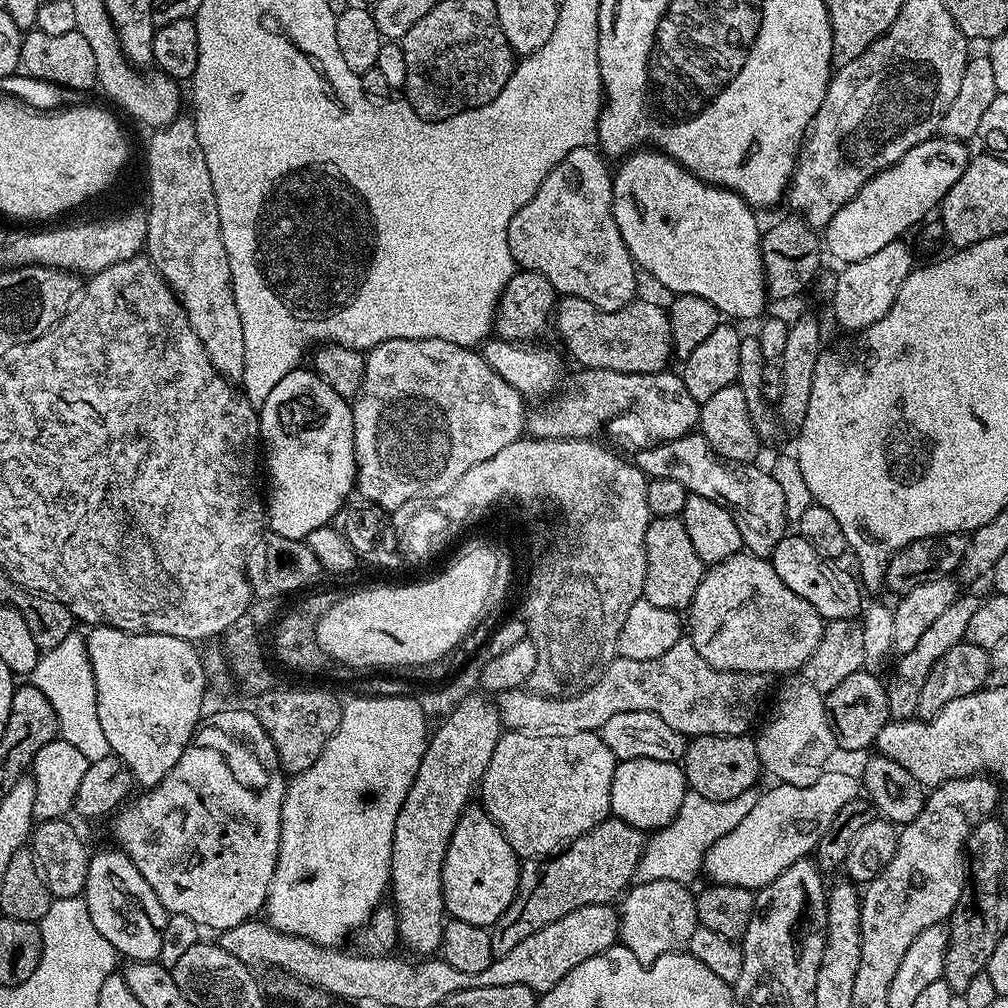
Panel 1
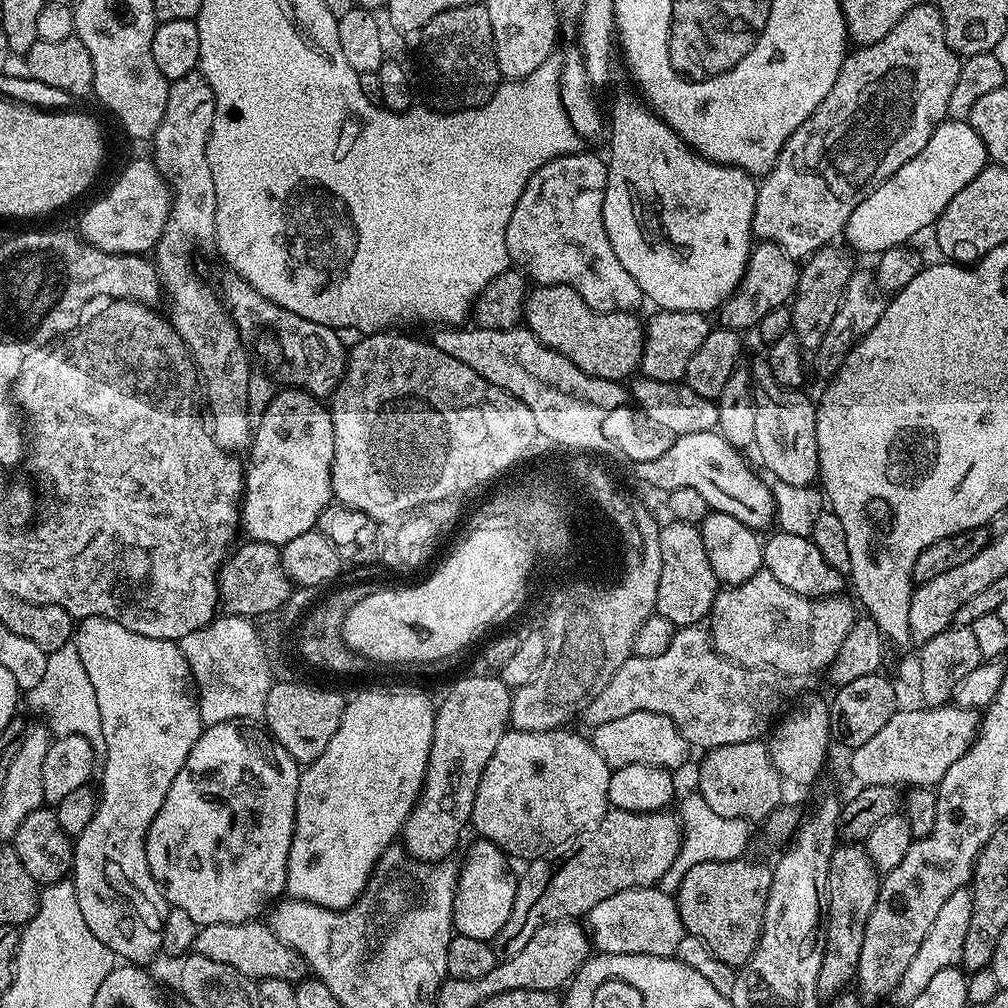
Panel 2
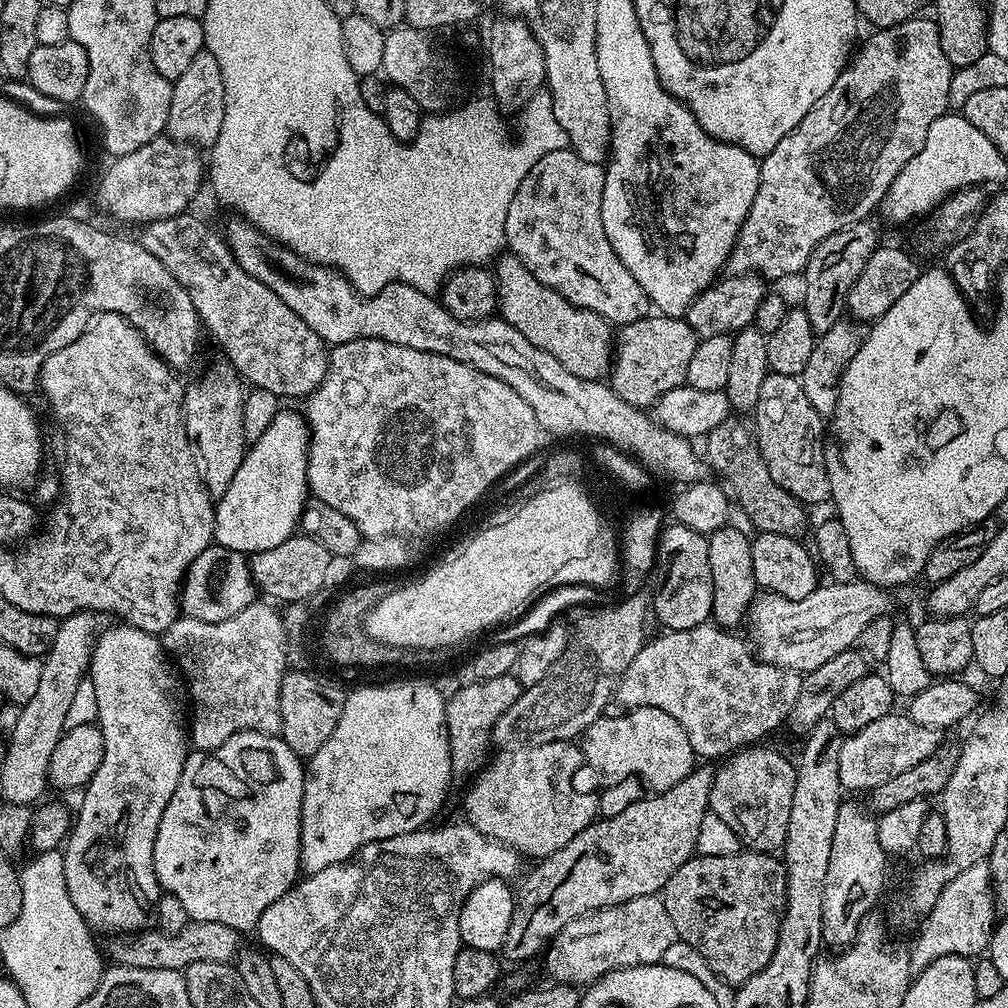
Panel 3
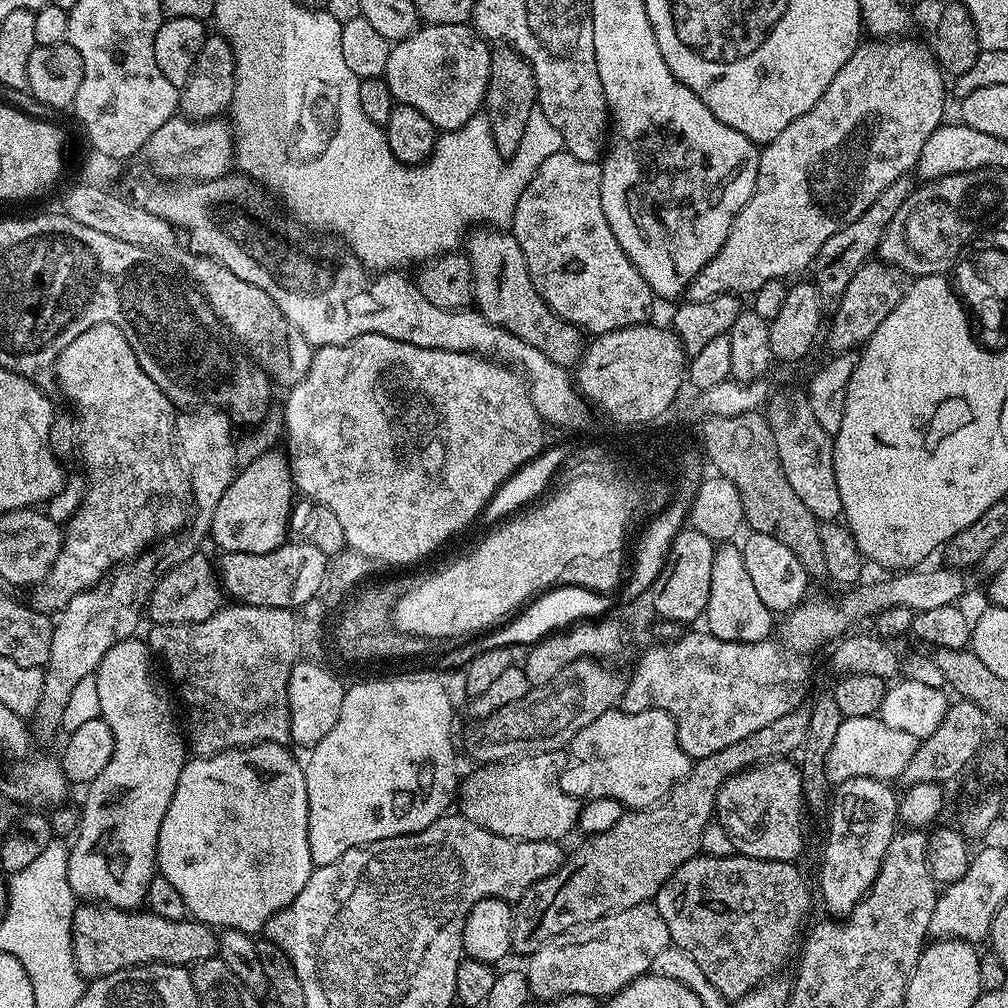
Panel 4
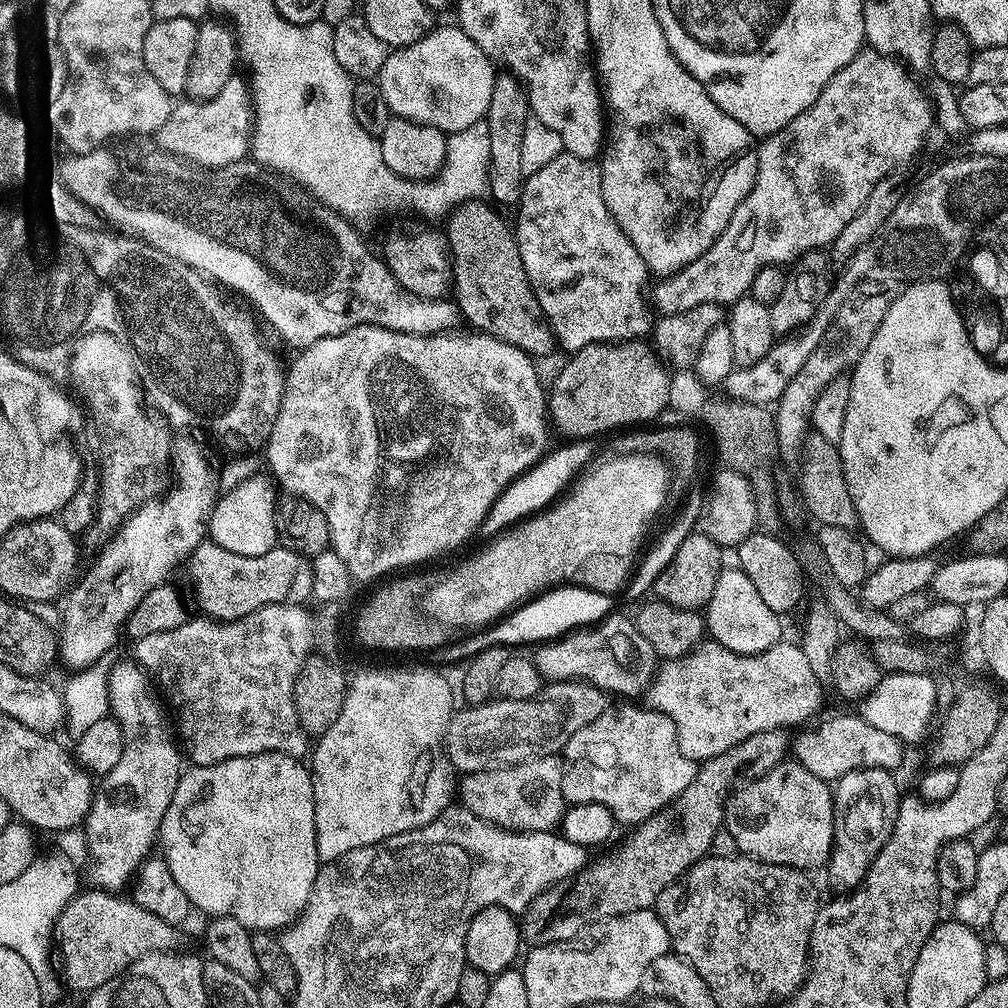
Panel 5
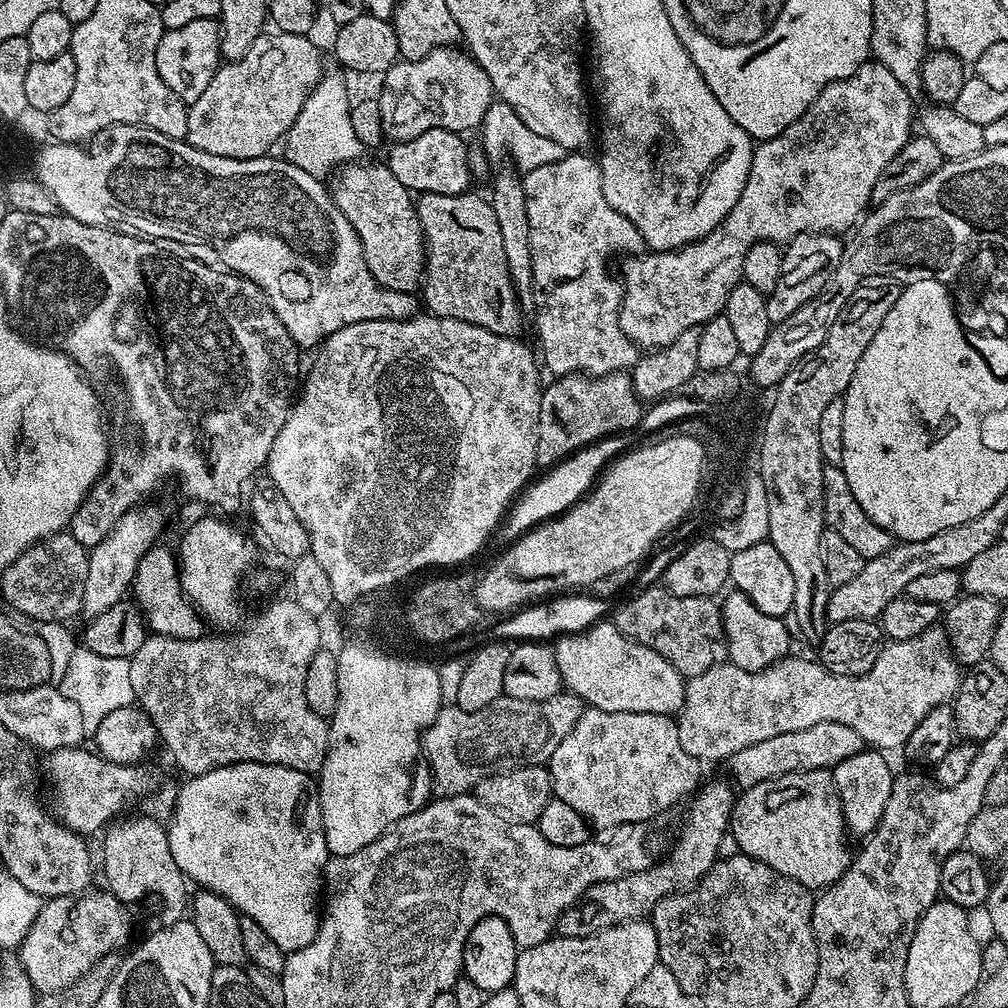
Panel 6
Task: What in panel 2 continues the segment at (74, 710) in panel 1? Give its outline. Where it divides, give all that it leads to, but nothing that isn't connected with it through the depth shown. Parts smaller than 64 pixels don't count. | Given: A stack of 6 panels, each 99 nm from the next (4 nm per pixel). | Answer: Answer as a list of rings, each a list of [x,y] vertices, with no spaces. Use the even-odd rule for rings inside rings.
[[[69,642],[48,657],[46,671],[37,686],[27,689],[24,696],[25,703],[44,714],[43,719],[49,731],[57,736],[78,734],[90,742],[92,749],[98,756],[103,755],[105,739],[102,738],[102,722],[98,709],[97,694],[90,683],[82,661],[78,656],[76,645]]]

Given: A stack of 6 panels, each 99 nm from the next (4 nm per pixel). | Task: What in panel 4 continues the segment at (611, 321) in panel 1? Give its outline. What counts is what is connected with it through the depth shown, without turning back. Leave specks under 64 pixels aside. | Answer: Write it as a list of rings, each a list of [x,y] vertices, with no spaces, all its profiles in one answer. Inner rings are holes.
[[[476,230],[466,240],[466,255],[472,264],[475,311],[485,316],[494,326],[521,336],[530,342],[530,346],[534,346],[534,350],[542,350],[550,362],[571,369],[579,364],[580,357],[584,355],[585,333],[575,324],[567,324],[550,310],[550,306],[530,282],[530,270],[526,270],[526,258],[522,258],[522,246],[518,246],[512,235],[499,236],[496,232],[499,231]]]

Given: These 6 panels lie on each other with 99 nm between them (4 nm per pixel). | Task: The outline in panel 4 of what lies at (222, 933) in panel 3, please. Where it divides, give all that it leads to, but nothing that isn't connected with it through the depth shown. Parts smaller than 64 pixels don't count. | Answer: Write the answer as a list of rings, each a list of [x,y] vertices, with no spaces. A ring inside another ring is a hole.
[[[95,902],[81,903],[72,919],[74,962],[88,982],[143,964],[191,966],[213,959],[217,952],[217,933],[201,920],[167,920],[147,910],[109,908],[107,904]]]

